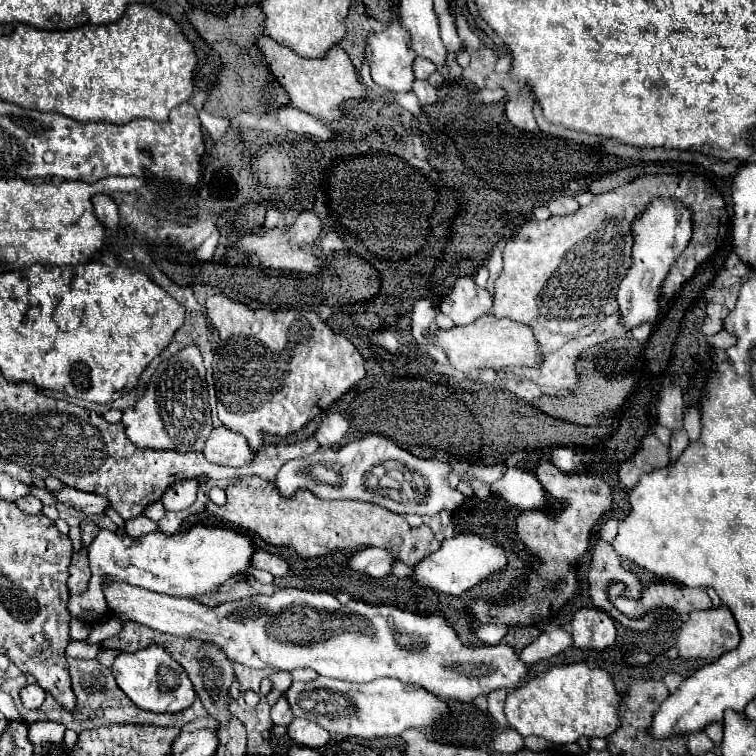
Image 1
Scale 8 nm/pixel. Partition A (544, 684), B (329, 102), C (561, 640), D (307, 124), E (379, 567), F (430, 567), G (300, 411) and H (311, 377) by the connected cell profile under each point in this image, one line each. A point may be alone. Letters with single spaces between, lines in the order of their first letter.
A
B
C
D
E
F
G H

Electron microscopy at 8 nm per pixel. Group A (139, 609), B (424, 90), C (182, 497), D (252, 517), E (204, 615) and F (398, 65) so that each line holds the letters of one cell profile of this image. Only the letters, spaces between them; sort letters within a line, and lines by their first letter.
A E
B
C
D
F

